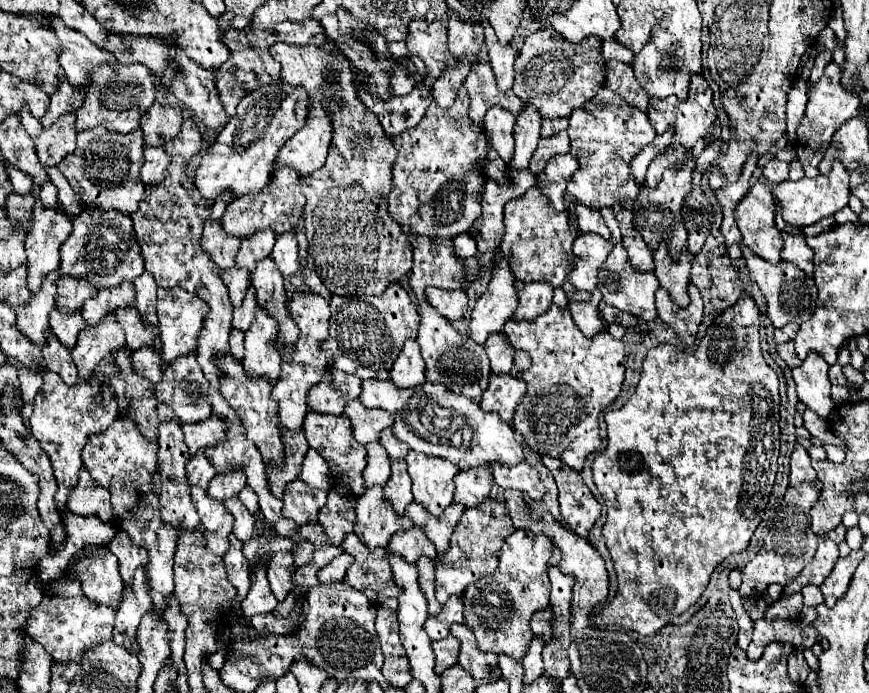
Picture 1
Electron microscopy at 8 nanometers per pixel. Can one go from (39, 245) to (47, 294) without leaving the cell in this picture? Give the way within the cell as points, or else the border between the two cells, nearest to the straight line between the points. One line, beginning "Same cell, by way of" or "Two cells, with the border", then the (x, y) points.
Two cells, with the border (32, 294), (38, 293), (38, 290), (41, 290), (42, 282), (46, 276), (59, 270)

